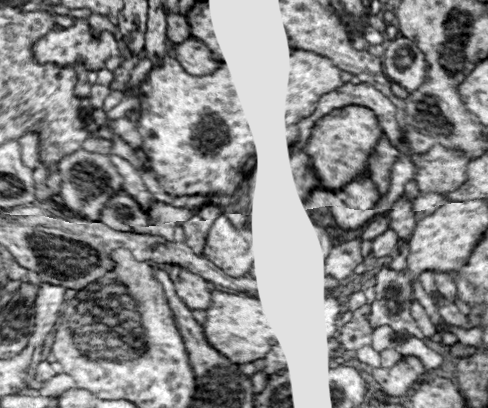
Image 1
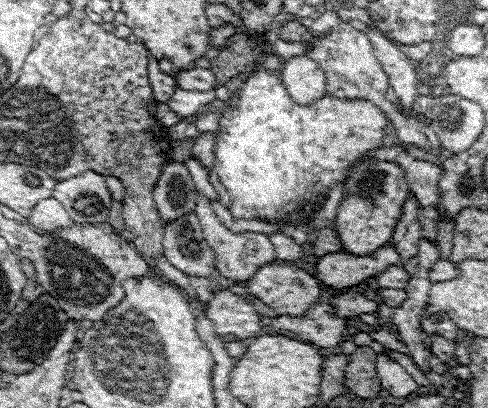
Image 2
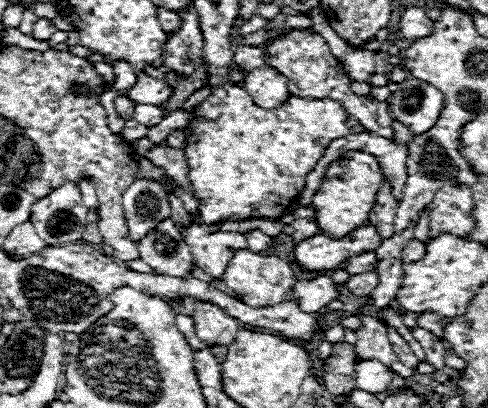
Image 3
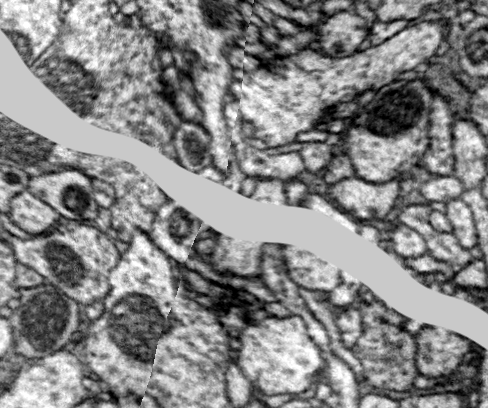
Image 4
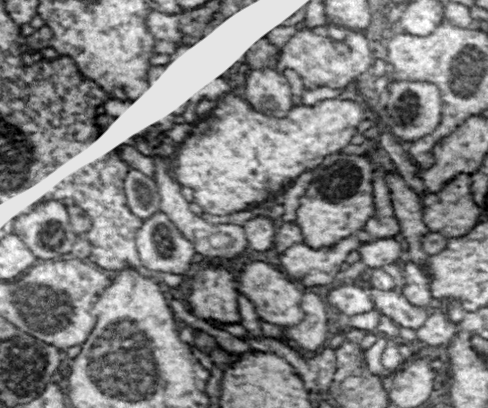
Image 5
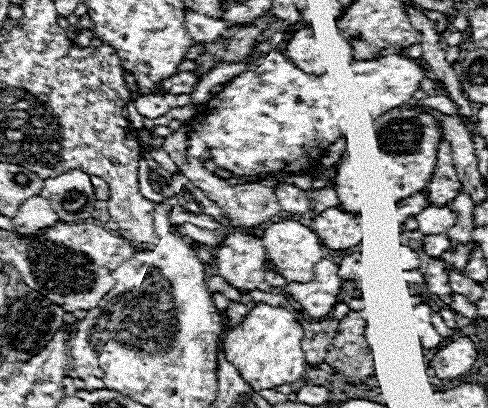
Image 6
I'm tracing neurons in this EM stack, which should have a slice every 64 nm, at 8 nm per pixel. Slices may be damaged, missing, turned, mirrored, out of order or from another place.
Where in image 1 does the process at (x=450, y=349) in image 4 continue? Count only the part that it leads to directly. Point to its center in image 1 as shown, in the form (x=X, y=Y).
(x=403, y=375)

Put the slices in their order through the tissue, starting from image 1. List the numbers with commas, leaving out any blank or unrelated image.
1, 3, 2, 6, 5, 4

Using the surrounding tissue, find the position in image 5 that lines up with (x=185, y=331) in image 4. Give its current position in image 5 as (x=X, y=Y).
(x=166, y=383)

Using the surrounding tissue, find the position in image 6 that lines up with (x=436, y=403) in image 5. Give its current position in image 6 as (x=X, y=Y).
(x=480, y=374)

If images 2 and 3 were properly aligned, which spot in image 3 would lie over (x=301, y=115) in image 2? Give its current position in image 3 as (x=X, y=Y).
(x=271, y=119)

